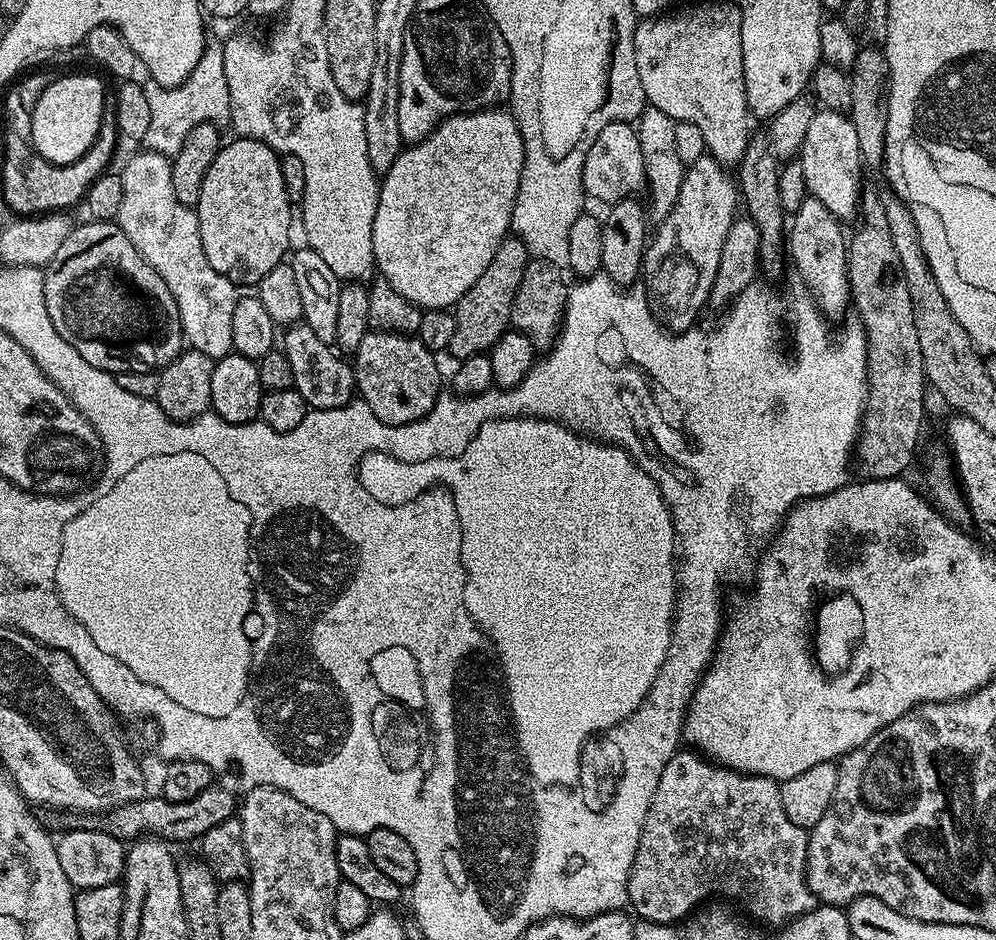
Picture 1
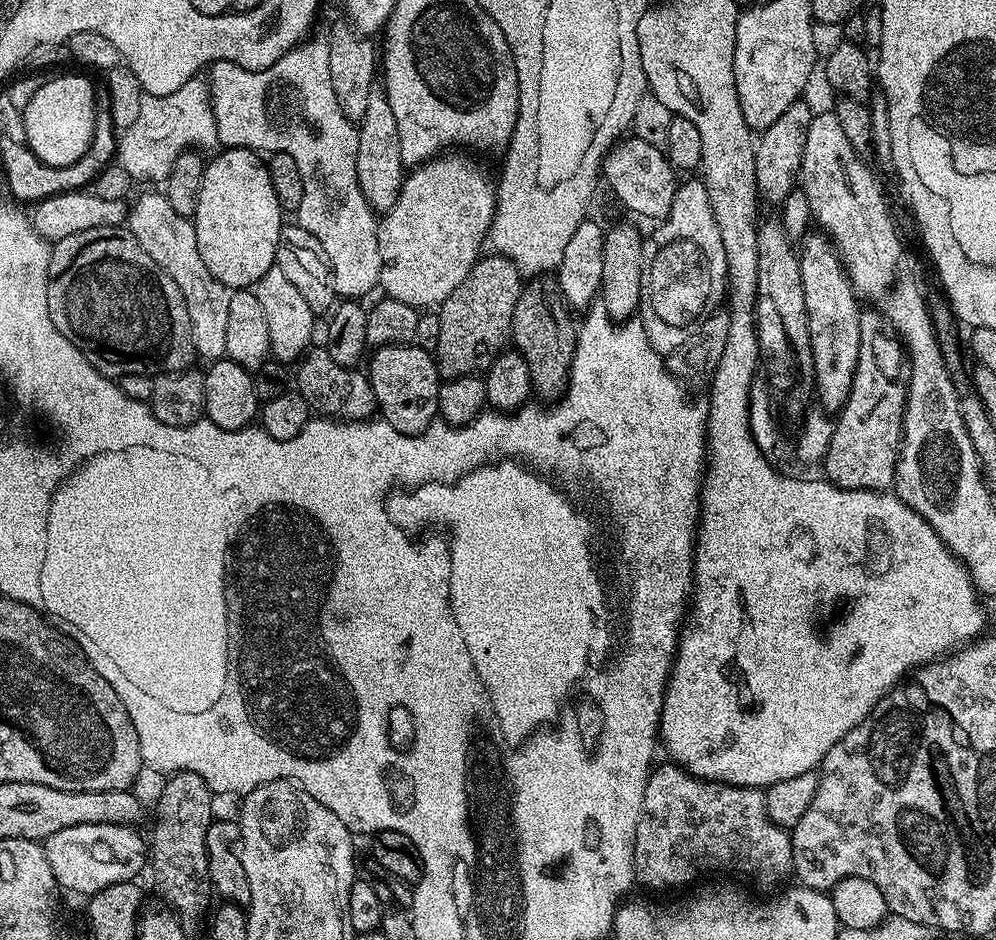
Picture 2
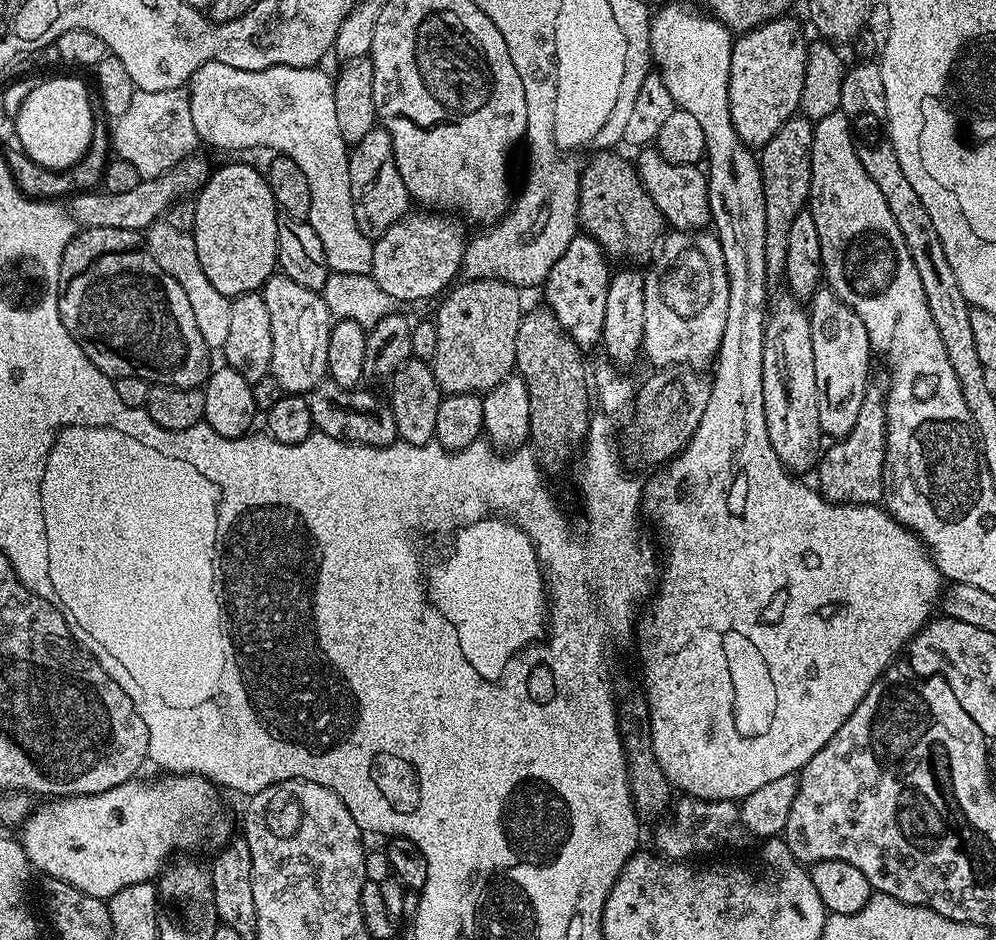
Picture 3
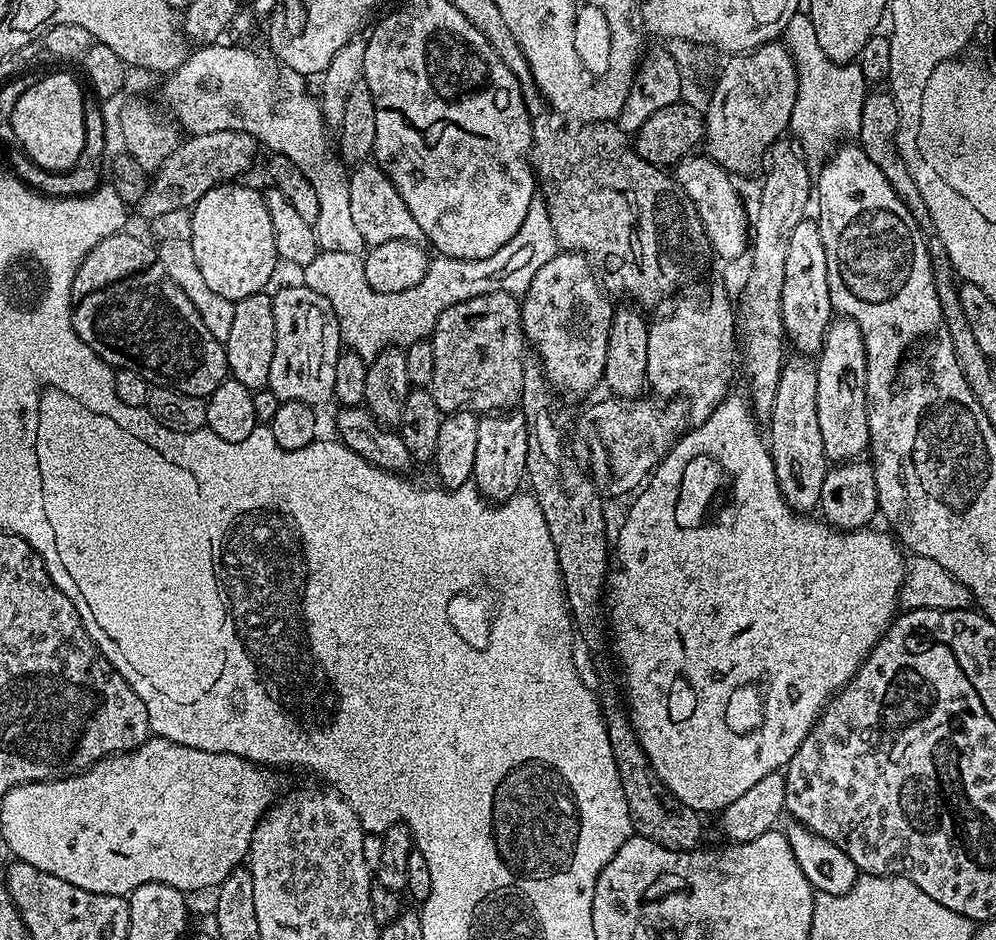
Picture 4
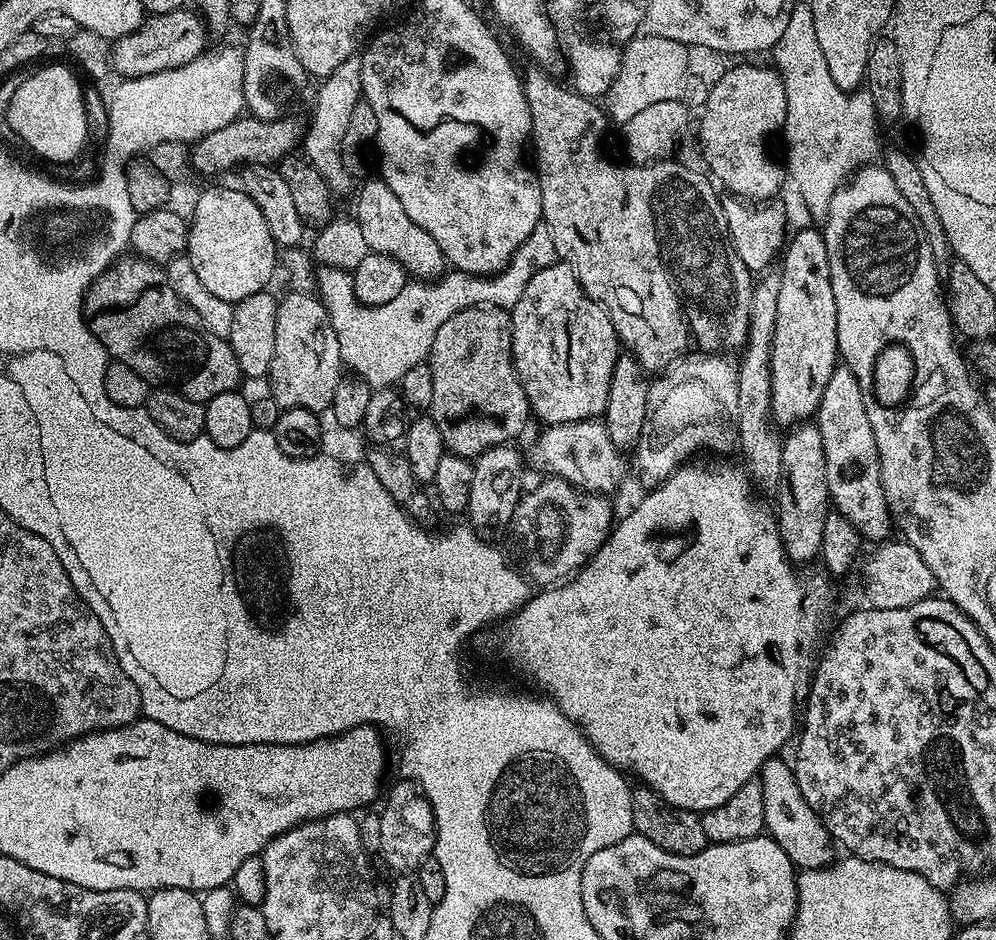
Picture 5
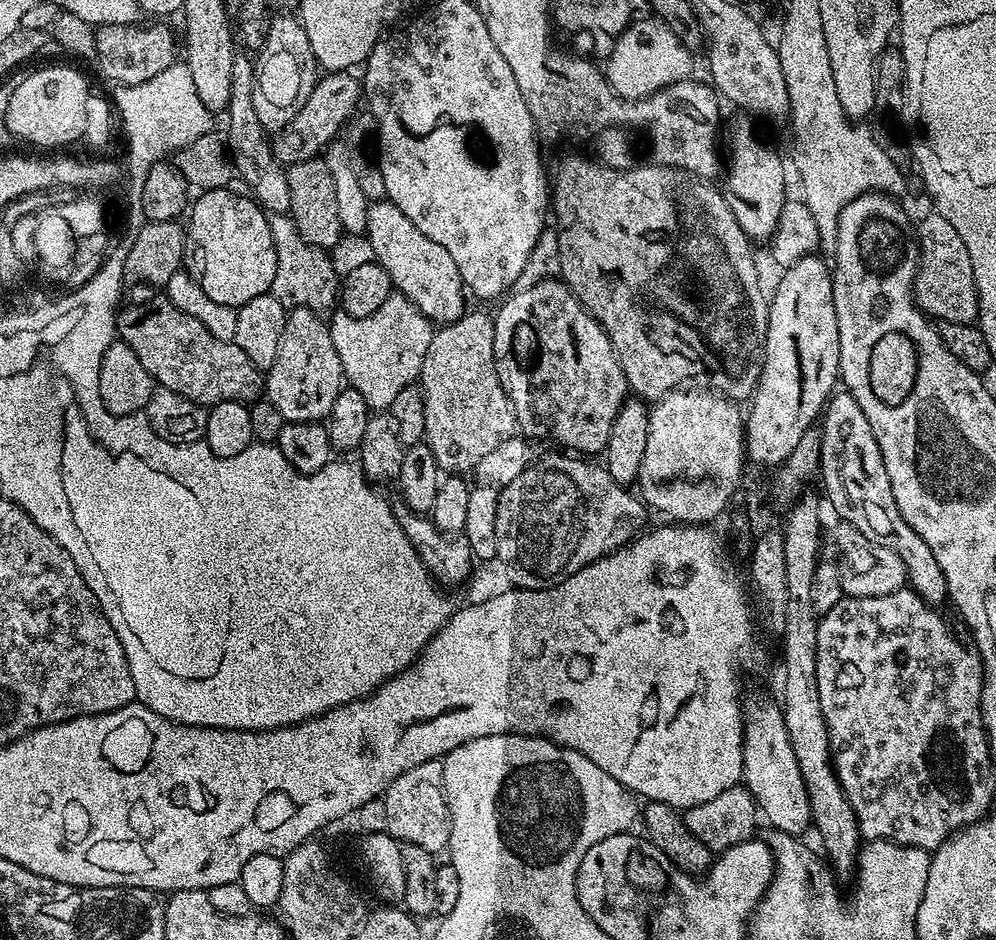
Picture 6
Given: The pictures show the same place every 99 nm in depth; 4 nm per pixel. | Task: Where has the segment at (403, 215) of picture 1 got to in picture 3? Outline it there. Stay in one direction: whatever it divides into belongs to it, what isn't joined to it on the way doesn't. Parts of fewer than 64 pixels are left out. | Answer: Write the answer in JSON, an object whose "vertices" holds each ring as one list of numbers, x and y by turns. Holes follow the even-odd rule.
{"vertices":[[432,210,416,211,413,211,407,218,398,221,394,226,390,226,390,230,375,237,372,245,372,271,370,275,374,282,378,282,378,286,382,286,382,290,386,290,386,294,390,294,393,302,428,300,440,291,443,293,453,283,452,278,460,272,460,262,464,257,466,235,464,236,465,225,463,223,460,223,461,225,451,224,448,220,439,220,436,217,439,215]]}

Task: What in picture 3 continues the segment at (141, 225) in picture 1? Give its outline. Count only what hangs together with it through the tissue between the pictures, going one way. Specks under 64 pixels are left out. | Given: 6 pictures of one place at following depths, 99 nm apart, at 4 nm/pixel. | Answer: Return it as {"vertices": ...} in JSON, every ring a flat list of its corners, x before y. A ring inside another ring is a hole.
{"vertices":[[164,218,151,224,146,230,146,251,182,290,186,290,186,298,190,301,190,307,194,309,194,318,198,321,198,331,202,338,206,338,206,346,209,350,223,350,226,346,226,337,230,331,230,310,232,300,223,296,213,286,210,278,206,278,206,270,202,270,202,262,198,262,198,246,194,242,191,231,183,232,167,224]]}

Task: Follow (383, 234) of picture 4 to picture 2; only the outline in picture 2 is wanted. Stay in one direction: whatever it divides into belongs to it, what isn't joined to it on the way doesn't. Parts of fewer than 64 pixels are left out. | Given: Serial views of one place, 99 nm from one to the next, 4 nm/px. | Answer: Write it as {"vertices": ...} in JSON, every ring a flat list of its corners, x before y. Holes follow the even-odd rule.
{"vertices":[[374,86,370,90,366,114,359,121,358,127,358,184,368,205,377,213,383,214,394,206,406,175,402,149,398,147,398,121,394,118,394,110,390,110,390,102,383,87]]}

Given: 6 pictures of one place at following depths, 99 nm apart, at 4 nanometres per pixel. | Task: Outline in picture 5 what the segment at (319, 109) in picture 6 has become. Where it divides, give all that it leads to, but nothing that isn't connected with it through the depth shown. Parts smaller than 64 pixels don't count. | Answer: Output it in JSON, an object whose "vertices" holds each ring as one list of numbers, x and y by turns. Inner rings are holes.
{"vertices":[[251,114,241,115,240,119,230,122,230,126,222,126,222,130,214,130,214,134,206,134,201,140,195,141,190,148,190,164,193,169,196,168,204,176,212,176,215,172,228,172,239,169,246,164,267,164,275,165,284,160,285,157,291,157,298,148,298,134,296,138,296,124,292,118,282,120,258,120]]}

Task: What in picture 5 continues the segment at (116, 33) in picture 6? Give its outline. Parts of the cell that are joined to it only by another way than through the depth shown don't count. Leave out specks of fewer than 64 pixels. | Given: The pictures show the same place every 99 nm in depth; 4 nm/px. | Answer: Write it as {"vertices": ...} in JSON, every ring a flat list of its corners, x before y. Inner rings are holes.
{"vertices":[[191,7,176,8,172,12,158,12,149,15,139,28,118,38,111,45,112,72,120,78,158,74,162,70,174,70,194,62,194,58,204,55,210,33,199,12]]}

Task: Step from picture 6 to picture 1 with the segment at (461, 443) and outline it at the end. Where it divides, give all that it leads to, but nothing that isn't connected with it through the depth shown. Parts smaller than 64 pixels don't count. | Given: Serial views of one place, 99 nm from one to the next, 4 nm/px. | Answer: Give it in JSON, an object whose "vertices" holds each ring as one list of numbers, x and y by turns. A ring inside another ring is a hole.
{"vertices":[[515,234,504,237,504,241,498,246,498,251,494,253,494,258,490,258,490,266,486,266,486,271,482,273,482,278,462,294,462,298,454,306,454,338,450,338,448,352,456,355,456,358,465,356,479,356,487,353,502,338,504,332,509,331,512,318,512,307,514,306,514,294,518,294,518,282,522,282,522,274,526,270,530,257,528,247,518,239]]}

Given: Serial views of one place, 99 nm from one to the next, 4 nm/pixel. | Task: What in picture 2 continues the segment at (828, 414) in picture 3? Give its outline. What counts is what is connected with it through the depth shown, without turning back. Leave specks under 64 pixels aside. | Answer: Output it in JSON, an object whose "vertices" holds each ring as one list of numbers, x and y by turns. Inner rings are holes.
{"vertices":[[809,233,801,241,798,252,799,270,802,274,802,294,806,294,806,314,810,330,810,346,812,347,812,374,814,390,827,413,836,414,843,408,852,389,852,375,858,366,858,338,860,337,861,301,858,299,852,279,844,268,843,260,836,251,835,244,823,233]]}

